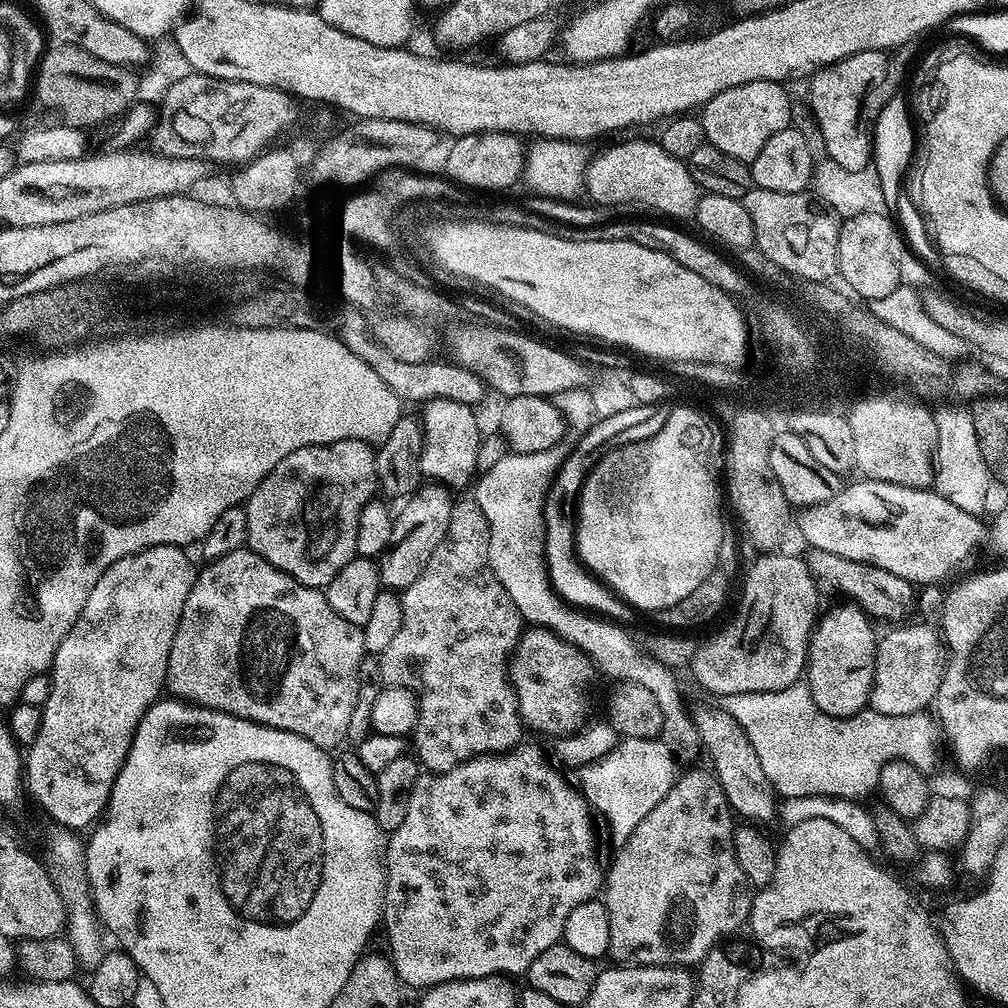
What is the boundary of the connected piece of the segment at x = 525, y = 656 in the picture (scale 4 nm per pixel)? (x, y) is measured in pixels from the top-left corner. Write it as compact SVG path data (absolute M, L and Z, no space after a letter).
M529 627L521 631L520 639L508 660L508 678L516 696L521 721L536 732L551 738L573 736L589 723L588 711L592 708L592 683L598 680L598 673L592 658L575 645L563 639L549 628Z

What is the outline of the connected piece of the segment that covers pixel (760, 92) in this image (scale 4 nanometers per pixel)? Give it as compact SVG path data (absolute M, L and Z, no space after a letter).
M759 80L722 90L722 94L710 98L698 116L704 127L705 141L722 150L722 154L730 154L730 158L745 162L758 158L758 150L766 146L767 140L793 123L792 100L784 88L787 87L775 80Z

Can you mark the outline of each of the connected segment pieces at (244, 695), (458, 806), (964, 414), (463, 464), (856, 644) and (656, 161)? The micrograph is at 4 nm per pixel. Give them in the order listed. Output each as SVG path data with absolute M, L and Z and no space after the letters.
M245 546L233 552L225 552L223 556L217 556L203 569L196 573L196 581L186 598L186 606L182 606L182 614L178 622L178 630L174 634L174 646L170 646L170 658L168 659L168 678L166 688L175 699L178 699L201 708L213 708L215 712L225 712L231 716L237 716L243 720L253 720L256 724L265 724L268 728L286 730L290 734L298 734L314 746L325 750L339 749L345 743L348 727L350 726L350 713L354 710L354 702L358 698L358 670L365 658L364 633L361 625L346 622L342 614L334 612L334 606L330 606L327 595L319 588L302 586L290 574L270 566L266 558L262 558L251 548Z
M527 742L521 743L519 746L511 748L509 752L497 752L486 756L476 756L472 760L467 760L465 764L454 766L454 770L446 770L445 772L433 772L431 774L421 775L416 781L414 790L410 794L410 806L406 810L406 818L402 822L402 826L398 826L398 830L394 830L387 837L386 847L384 849L384 911L382 913L382 928L388 931L388 948L392 965L396 967L396 973L400 979L401 985L412 988L420 988L419 990L427 990L436 984L445 984L451 980L469 980L470 978L486 978L487 976L506 976L516 978L516 975L527 973L530 962L534 962L534 958L538 958L538 954L542 954L542 950L550 950L550 946L561 943L564 927L566 926L566 918L570 918L570 910L574 910L574 906L582 906L582 902L597 899L598 893L602 888L602 864L600 868L600 860L596 857L596 832L592 829L592 818L594 820L594 812L589 807L588 801L584 799L583 792L579 787L574 786L563 776L565 773L551 759L550 761L544 757L544 752L540 748L531 748Z
M964 406L941 410L944 411L935 413L934 490L946 498L946 502L954 502L958 510L983 517L988 508L988 495L994 487L994 479L978 448L971 411Z
M434 398L423 405L420 470L429 481L441 482L449 489L464 488L473 483L478 448L482 439L473 405L450 402L450 398Z
M844 602L841 608L832 608L819 617L808 641L808 662L806 683L814 702L827 716L852 716L869 707L872 694L872 679L876 665L877 633L872 633L873 621L861 608L851 602Z
M624 140L621 144L612 144L605 152L591 157L588 172L584 175L586 196L596 204L645 204L656 212L665 212L668 216L691 217L696 211L696 203L702 195L696 187L687 163L678 158L670 158L666 150L662 150L659 142L652 144L648 140Z

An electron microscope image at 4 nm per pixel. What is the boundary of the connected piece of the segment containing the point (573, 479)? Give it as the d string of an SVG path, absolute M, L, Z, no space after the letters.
M569 454L563 457L544 502L544 558L548 561L548 577L552 579L552 586L567 604L575 604L581 610L591 610L612 622L625 622L634 615L633 609L580 563L576 551L577 517L574 515L574 501L579 497L593 463L591 455L583 459L573 459Z

